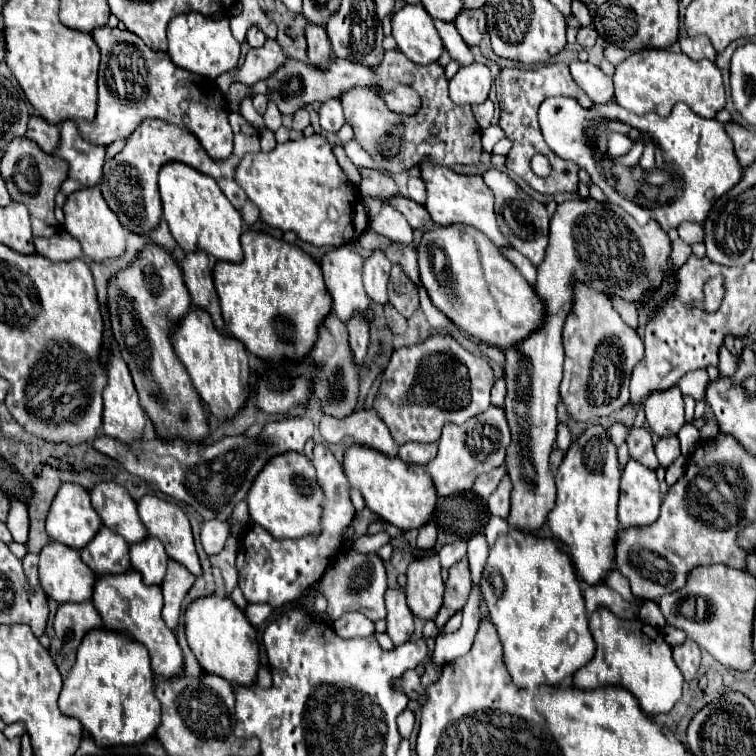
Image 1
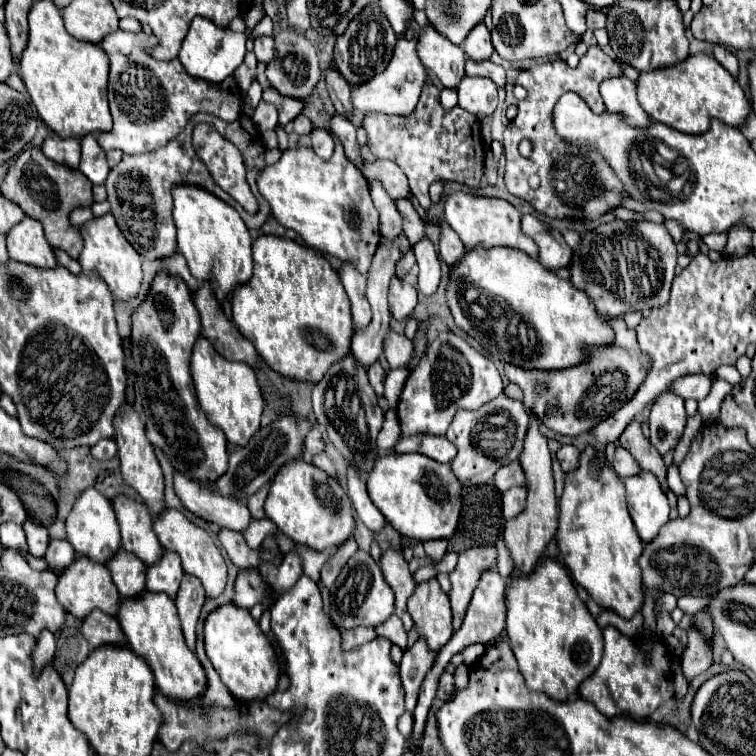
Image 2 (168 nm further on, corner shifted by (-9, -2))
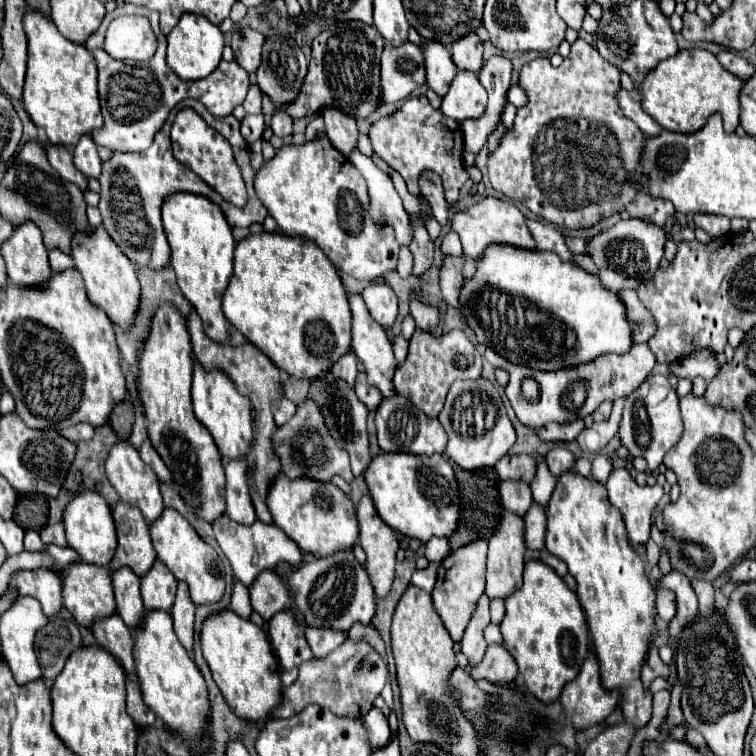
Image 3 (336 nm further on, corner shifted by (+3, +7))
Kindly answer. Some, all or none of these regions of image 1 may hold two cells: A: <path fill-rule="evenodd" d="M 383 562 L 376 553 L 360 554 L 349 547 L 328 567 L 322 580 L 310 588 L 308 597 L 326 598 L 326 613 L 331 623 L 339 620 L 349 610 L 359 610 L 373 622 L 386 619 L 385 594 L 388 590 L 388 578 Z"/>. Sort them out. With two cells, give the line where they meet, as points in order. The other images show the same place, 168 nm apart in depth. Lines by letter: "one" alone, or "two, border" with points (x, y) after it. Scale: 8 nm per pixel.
A: one

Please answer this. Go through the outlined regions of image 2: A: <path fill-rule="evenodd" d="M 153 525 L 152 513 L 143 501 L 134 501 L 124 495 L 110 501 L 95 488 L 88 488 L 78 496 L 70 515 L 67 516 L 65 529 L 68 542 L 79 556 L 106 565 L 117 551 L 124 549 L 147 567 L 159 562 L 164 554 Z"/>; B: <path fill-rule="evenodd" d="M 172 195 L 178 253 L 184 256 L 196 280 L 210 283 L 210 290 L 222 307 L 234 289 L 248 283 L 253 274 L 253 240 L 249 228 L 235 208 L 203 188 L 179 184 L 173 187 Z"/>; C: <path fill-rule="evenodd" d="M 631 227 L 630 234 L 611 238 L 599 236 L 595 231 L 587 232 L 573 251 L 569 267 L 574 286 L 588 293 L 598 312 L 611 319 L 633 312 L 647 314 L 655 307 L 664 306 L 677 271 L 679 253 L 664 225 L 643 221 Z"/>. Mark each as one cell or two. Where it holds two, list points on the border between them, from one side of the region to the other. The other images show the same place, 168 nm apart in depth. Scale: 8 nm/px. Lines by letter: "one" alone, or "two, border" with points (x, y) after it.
A: two, border (112, 501), (111, 505), (117, 520), (122, 548)
B: one
C: one

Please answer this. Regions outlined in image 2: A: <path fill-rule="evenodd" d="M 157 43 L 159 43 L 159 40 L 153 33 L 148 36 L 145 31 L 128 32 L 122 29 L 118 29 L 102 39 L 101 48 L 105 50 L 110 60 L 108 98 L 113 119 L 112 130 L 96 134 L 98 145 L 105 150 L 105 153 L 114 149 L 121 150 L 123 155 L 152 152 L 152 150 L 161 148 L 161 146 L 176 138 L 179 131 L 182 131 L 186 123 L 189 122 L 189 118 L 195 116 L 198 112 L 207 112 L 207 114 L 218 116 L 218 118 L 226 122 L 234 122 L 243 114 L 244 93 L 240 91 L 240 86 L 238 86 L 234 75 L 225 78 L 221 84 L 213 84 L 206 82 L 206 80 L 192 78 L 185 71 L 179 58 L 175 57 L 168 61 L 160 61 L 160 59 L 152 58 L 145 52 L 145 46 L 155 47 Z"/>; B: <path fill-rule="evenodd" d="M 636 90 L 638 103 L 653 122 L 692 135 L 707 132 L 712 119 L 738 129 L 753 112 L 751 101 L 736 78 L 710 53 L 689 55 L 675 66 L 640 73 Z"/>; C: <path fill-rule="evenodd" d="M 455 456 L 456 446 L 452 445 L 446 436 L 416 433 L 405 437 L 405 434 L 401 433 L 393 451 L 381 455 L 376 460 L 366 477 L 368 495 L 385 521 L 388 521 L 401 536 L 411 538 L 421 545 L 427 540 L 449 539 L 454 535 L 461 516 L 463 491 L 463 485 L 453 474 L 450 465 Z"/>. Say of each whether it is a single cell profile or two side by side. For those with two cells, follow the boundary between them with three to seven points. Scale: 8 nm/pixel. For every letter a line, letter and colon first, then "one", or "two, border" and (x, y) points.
A: one
B: one
C: two, border (391, 452), (420, 453), (436, 461), (449, 464)

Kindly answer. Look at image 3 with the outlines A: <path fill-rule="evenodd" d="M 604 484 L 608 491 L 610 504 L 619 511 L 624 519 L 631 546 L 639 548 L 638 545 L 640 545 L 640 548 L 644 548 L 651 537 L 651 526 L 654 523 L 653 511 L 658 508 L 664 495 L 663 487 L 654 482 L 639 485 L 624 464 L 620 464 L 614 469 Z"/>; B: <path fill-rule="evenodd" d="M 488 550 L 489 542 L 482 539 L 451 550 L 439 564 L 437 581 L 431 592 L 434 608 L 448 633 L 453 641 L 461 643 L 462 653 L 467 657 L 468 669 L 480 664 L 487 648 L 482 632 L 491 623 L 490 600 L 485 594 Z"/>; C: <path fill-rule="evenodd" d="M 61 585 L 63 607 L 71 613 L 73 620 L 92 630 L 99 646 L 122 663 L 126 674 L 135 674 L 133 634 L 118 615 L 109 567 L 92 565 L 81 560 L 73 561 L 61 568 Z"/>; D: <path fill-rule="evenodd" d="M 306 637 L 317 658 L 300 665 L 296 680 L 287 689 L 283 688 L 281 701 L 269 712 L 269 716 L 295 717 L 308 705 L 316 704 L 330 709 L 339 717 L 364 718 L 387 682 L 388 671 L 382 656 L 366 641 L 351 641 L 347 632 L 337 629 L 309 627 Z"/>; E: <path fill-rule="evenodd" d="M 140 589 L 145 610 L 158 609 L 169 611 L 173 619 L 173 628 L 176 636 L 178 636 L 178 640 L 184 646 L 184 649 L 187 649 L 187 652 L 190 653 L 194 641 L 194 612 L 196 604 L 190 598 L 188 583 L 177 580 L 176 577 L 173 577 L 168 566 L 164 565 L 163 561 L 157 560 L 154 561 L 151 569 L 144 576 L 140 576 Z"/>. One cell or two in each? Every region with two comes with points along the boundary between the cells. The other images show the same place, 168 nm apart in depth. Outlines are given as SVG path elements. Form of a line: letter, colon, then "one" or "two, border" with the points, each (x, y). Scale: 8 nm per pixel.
A: one
B: two, border (484, 594), (477, 600), (475, 609), (466, 625), (460, 642)
C: two, border (116, 612), (99, 616), (88, 627)
D: two, border (347, 638), (334, 651), (326, 656), (317, 658)
E: two, border (177, 580), (174, 598), (169, 611)

